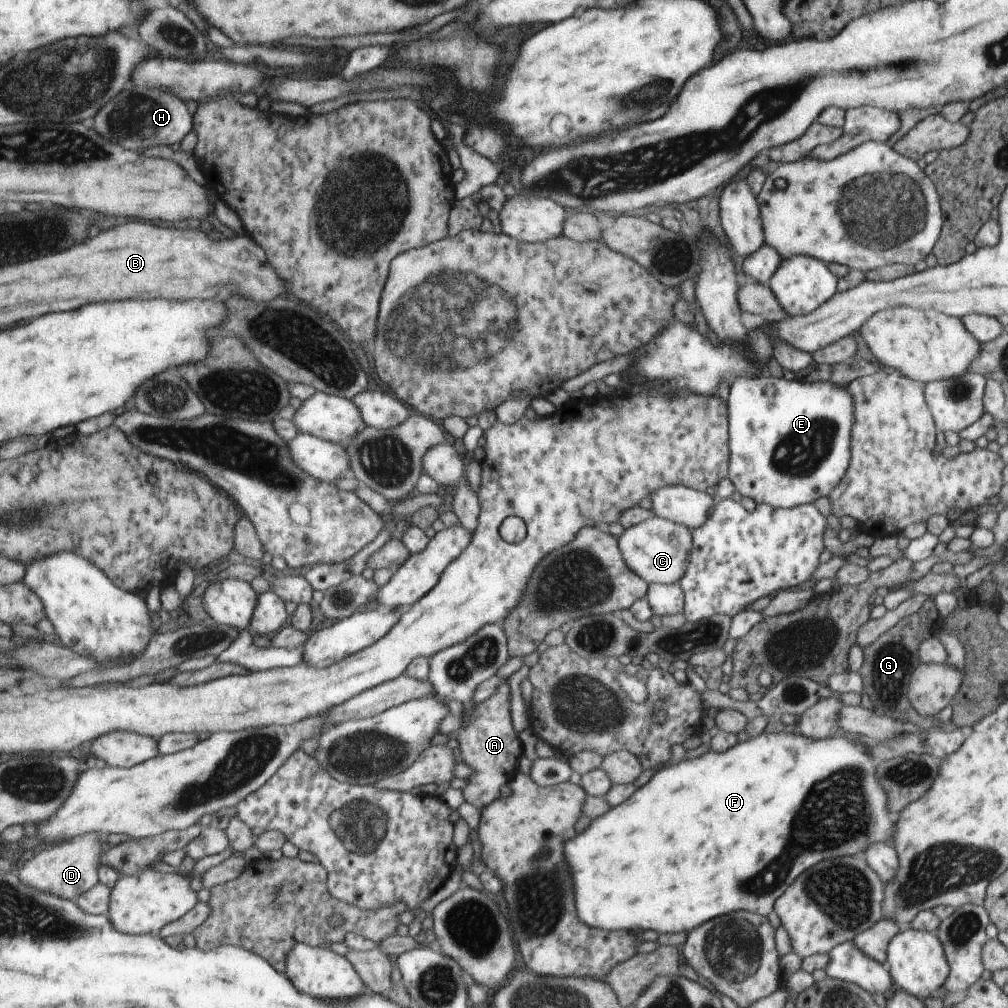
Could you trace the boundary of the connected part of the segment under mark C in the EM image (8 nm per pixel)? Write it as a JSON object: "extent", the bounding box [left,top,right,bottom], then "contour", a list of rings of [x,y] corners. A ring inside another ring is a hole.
{"extent":[616,517,692,585],"contour":[[[661,517],[647,518],[631,528],[623,529],[616,540],[625,564],[637,576],[641,576],[641,580],[660,585],[677,583],[684,575],[685,568],[688,568],[685,558],[687,552],[692,550],[691,534],[681,523]]]}

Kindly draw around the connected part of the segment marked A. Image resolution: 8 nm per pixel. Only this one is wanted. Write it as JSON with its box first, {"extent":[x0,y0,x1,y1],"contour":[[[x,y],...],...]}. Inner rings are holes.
{"extent":[453,682,521,809],"contour":[[[507,682],[499,684],[497,690],[487,700],[475,703],[471,708],[469,722],[465,722],[453,736],[459,744],[461,760],[473,770],[473,774],[466,779],[467,784],[461,790],[464,801],[482,809],[492,803],[499,796],[499,788],[507,780],[511,780],[517,758],[521,756],[521,750],[515,750],[519,748],[519,740],[515,738],[515,730],[511,726]]]}

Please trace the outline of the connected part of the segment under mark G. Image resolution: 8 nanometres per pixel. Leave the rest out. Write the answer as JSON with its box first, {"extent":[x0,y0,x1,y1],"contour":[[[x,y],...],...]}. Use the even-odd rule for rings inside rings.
{"extent":[859,602,938,727],"contour":[[[929,602],[909,616],[901,618],[895,626],[888,628],[871,644],[862,648],[863,662],[859,666],[859,676],[863,682],[862,692],[869,696],[872,710],[878,714],[885,714],[889,718],[907,722],[905,727],[914,725],[919,715],[913,710],[907,698],[907,684],[911,678],[911,672],[917,668],[920,660],[917,654],[917,646],[921,640],[931,635],[938,629],[938,616],[935,604]]]}

